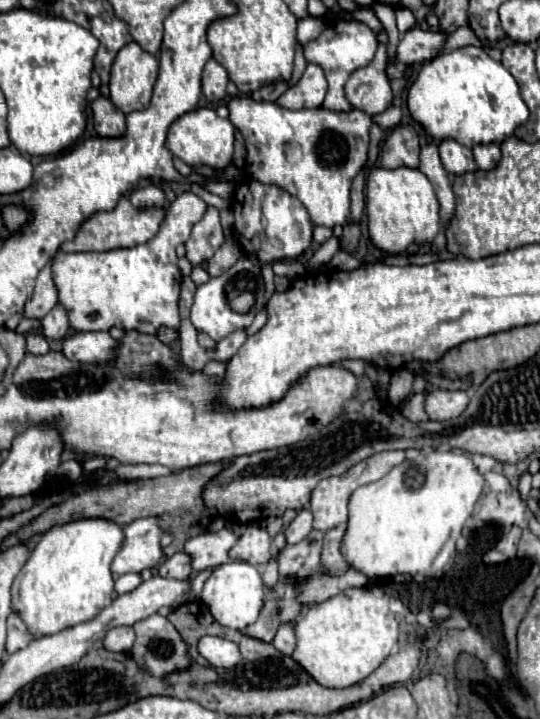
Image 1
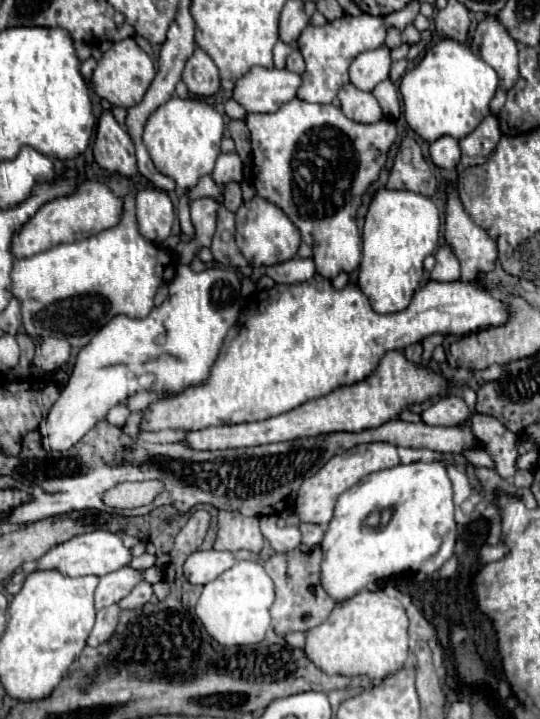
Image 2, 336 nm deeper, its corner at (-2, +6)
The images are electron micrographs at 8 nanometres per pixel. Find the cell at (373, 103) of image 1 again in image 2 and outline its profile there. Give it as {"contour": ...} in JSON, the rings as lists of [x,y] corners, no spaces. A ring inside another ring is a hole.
{"contour":[[[346,84],[338,92],[338,100],[340,100],[340,108],[342,108],[344,116],[354,120],[354,122],[374,124],[374,122],[380,122],[384,118],[382,108],[380,108],[378,100],[374,98],[374,94],[362,92],[362,90],[354,88],[352,84]]]}

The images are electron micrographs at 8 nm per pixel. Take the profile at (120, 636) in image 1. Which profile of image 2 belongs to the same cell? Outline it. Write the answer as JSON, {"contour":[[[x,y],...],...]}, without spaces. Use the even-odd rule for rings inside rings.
{"contour":[[[112,604],[112,606],[106,606],[96,612],[96,624],[86,640],[88,646],[100,646],[102,642],[106,642],[110,638],[110,634],[114,634],[114,630],[118,626],[118,610],[120,610],[120,606]]]}

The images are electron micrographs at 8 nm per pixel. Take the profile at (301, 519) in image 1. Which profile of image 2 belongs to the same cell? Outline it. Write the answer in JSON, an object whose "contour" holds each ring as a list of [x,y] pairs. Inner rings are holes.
{"contour":[[[262,516],[260,518],[260,530],[264,538],[270,542],[274,552],[290,552],[296,546],[300,546],[300,530],[298,526],[276,526],[276,516]]]}

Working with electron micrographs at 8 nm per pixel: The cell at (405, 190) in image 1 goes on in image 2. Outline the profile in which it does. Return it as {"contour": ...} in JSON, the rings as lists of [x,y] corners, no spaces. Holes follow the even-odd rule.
{"contour":[[[378,190],[370,202],[362,230],[362,262],[358,286],[378,314],[404,310],[420,286],[426,256],[438,248],[440,216],[434,202],[408,190]]]}

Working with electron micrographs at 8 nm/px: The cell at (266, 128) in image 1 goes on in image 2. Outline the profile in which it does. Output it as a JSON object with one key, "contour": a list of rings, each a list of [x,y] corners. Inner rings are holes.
{"contour":[[[292,98],[272,114],[248,114],[246,124],[252,134],[252,182],[258,196],[280,206],[298,228],[302,240],[314,252],[316,274],[334,280],[340,272],[354,272],[362,256],[356,210],[366,188],[378,180],[378,174],[386,164],[388,150],[396,138],[394,122],[384,118],[376,124],[358,124],[348,120],[342,110],[334,108],[332,104],[310,104],[300,98]]]}

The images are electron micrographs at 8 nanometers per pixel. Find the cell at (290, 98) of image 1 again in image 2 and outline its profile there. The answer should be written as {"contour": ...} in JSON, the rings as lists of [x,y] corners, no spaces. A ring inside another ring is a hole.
{"contour":[[[254,66],[248,74],[234,82],[232,98],[244,106],[246,114],[274,112],[282,102],[296,98],[302,78],[290,70],[268,70]]]}

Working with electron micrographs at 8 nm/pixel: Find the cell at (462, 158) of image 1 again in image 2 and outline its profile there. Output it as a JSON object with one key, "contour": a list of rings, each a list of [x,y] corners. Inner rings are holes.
{"contour":[[[442,136],[436,142],[430,144],[430,158],[434,166],[452,170],[460,162],[460,150],[458,150],[458,140],[452,136]]]}

